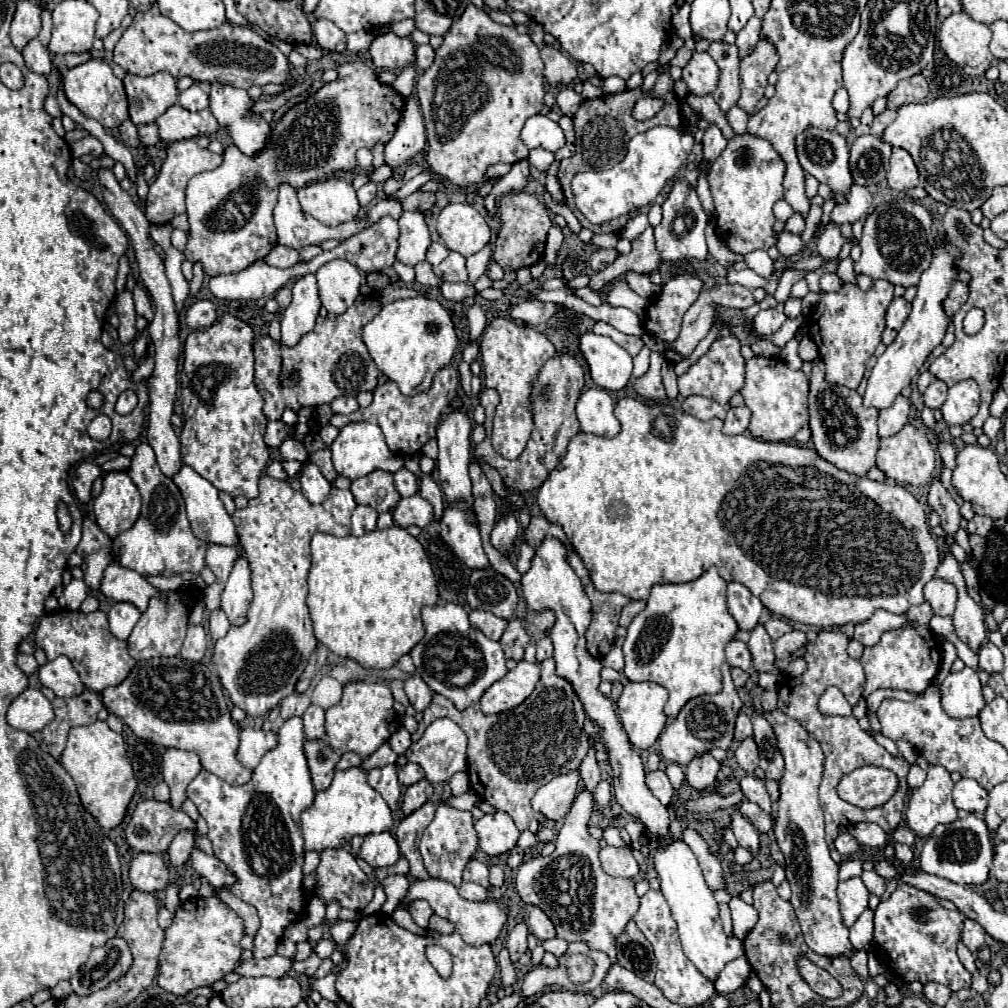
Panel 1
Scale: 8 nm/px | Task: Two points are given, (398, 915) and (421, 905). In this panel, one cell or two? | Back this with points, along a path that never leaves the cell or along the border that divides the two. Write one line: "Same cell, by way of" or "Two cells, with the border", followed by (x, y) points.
Two cells, with the border (404, 905), (407, 912), (413, 917), (415, 924), (427, 929)

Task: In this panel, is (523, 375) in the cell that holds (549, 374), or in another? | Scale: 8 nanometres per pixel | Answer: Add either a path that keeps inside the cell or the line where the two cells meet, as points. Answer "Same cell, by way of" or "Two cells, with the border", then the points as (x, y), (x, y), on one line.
Two cells, with the border (521, 455), (534, 428), (529, 402), (533, 380), (537, 377), (543, 364), (549, 358), (552, 358), (556, 351)

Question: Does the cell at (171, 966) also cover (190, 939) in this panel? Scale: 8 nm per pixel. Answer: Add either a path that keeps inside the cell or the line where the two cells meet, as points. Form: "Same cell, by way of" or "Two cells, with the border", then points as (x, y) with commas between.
Same cell, by way of (180, 956)

